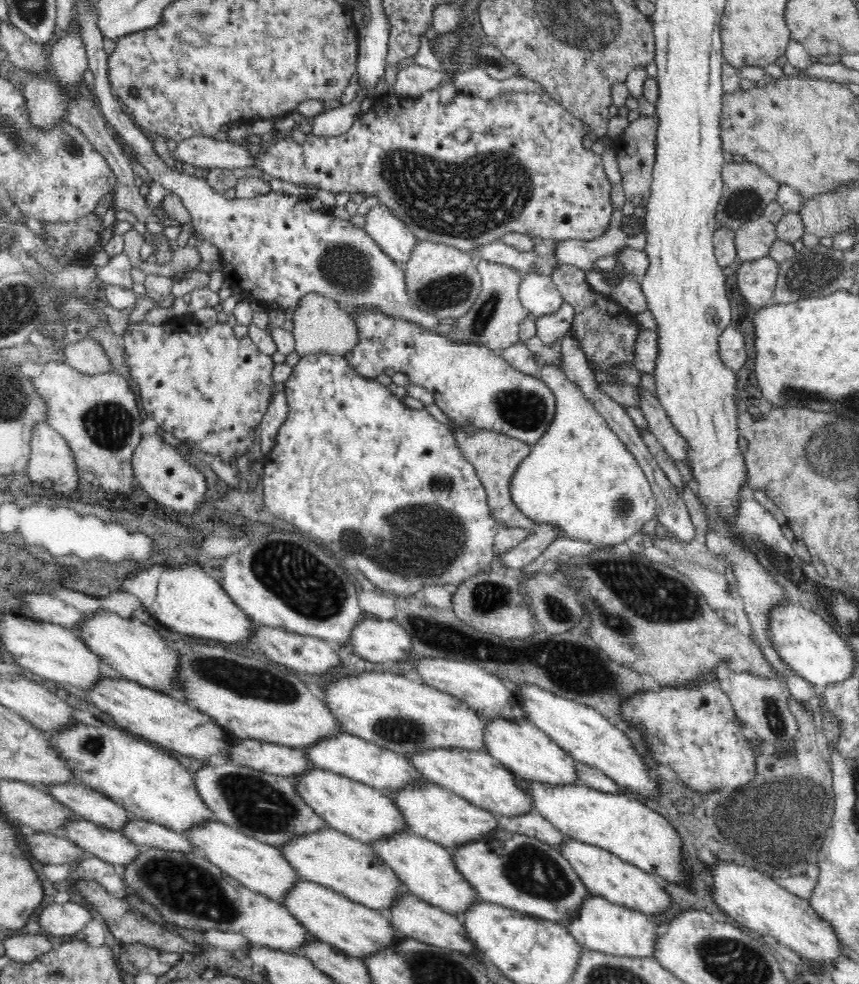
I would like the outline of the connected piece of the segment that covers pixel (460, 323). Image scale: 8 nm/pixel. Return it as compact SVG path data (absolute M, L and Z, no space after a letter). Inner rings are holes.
M476 261L481 276L481 291L470 310L455 320L457 340L466 340L470 344L486 346L490 350L501 352L509 346L522 342L519 327L521 322L530 317L529 310L519 299L519 284L522 273L511 266L494 261Z

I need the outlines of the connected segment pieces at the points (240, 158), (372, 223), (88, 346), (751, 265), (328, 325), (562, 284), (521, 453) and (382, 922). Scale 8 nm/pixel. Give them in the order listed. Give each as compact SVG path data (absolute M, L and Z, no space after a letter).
M195 136L181 140L172 156L181 163L188 162L202 168L246 168L254 166L255 153L249 152L240 142L216 141L213 137Z
M376 204L365 216L364 230L378 247L401 267L409 259L417 238L388 207Z
M89 335L85 339L65 343L62 349L66 355L65 362L78 372L87 375L101 375L113 370L108 355L106 355L100 343Z
M768 255L739 265L737 288L749 310L764 307L772 300L778 274L778 262Z
M306 294L300 298L300 306L292 312L294 329L294 351L300 356L313 355L314 353L330 353L342 355L350 352L354 344L358 342L359 330L355 322L346 314L335 300L318 294Z
M560 263L553 270L551 277L558 291L562 293L562 298L574 307L570 332L592 366L595 379L597 382L615 383L608 373L608 368L620 362L633 362L636 334L641 332L641 328L634 319L635 314L625 312L626 309L620 303L594 291L586 281L587 275L588 272L580 267Z
M447 425L454 435L454 440L458 443L458 450L462 451L462 456L466 457L474 472L478 475L478 480L482 483L482 488L486 489L486 504L490 507L490 515L499 523L499 527L530 529L535 526L532 519L526 518L522 511L514 506L514 501L510 499L510 480L514 476L514 470L518 464L530 454L530 445L515 437L500 434L498 432L486 430L484 428L468 436L468 433L455 428L454 425Z
M300 879L282 904L301 922L312 939L331 944L337 950L360 959L394 946L400 938L386 913L354 903L335 890L312 881Z

